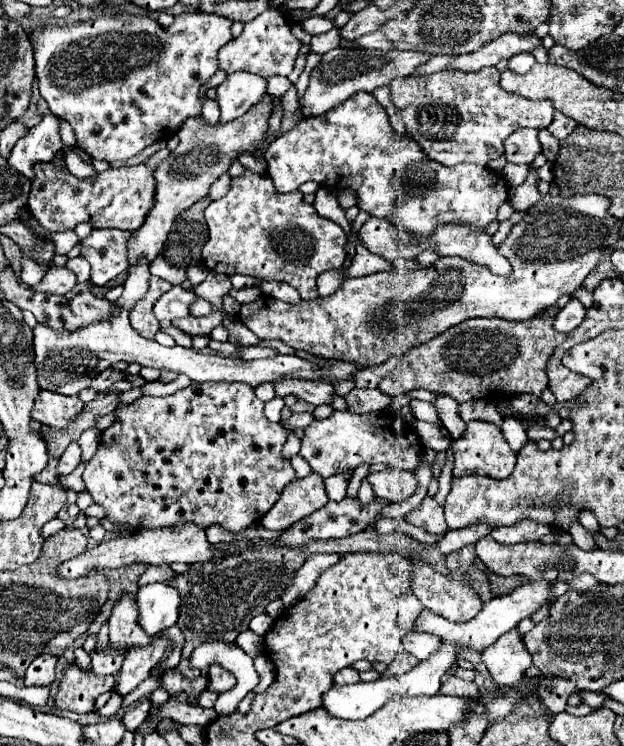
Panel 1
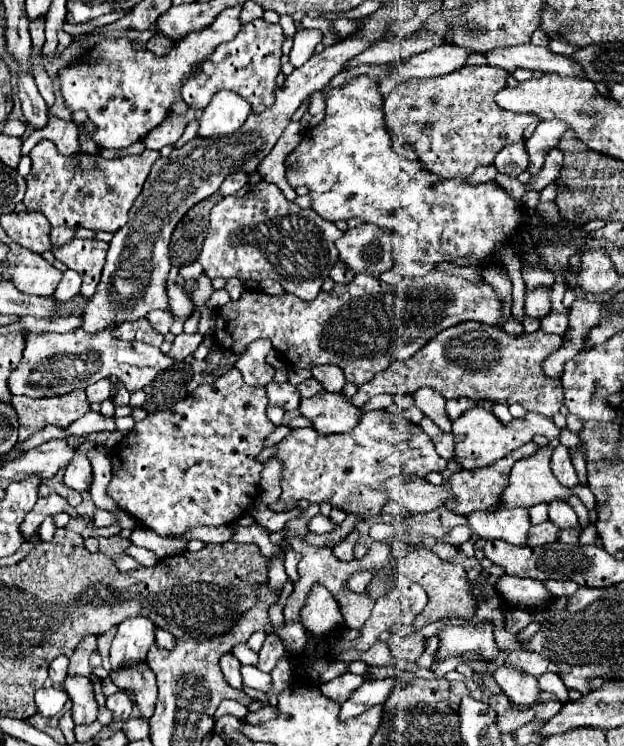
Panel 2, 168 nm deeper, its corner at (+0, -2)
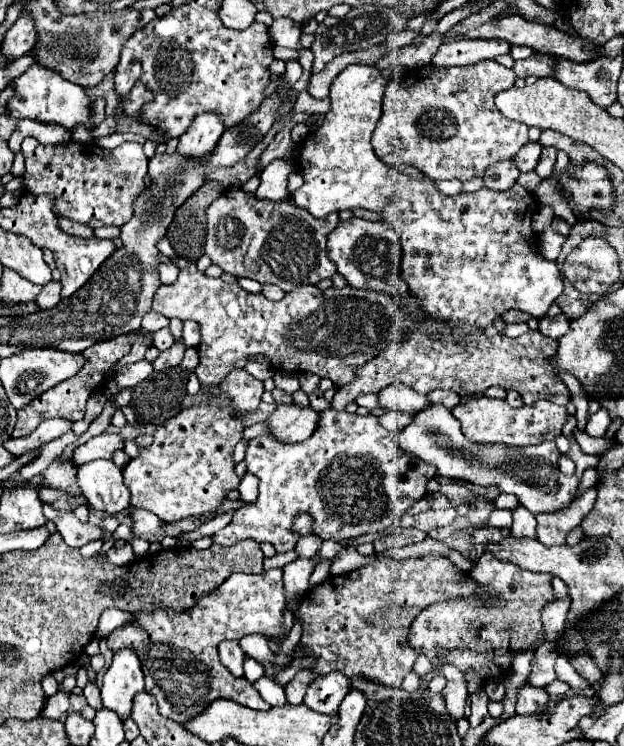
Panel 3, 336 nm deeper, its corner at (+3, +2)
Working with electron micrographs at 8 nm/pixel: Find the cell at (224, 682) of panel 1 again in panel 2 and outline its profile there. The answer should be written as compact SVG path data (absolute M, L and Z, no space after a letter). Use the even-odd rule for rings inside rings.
M224 654L220 658L220 668L222 668L222 674L232 688L242 688L244 686L242 676L240 676L240 662L234 654Z

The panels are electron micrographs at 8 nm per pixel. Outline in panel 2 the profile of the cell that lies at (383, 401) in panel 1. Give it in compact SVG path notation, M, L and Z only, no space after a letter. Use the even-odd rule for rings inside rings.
M320 392L314 398L300 400L300 412L310 418L314 428L322 434L348 432L362 418L364 408L352 406L352 398L340 392Z

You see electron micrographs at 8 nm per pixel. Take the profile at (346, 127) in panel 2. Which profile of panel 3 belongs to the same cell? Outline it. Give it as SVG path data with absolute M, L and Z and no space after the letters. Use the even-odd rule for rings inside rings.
M351 64L351 66L347 66L347 70L343 70L343 72L335 78L335 82L331 84L331 94L329 94L329 98L331 98L331 110L327 112L323 126L321 126L319 130L311 132L311 134L301 142L301 146L299 146L299 148L301 148L299 166L301 166L301 170L303 170L305 184L303 184L299 190L295 190L295 192L291 194L293 202L295 202L299 208L309 210L315 218L325 218L327 214L331 214L331 212L335 212L335 210L353 210L353 208L367 208L367 210L379 212L379 214L383 216L383 220L387 220L387 222L399 232L399 236L401 236L403 260L399 260L399 264L401 263L403 278L405 278L405 282L409 284L411 296L417 298L417 304L421 306L425 318L429 318L429 320L443 320L443 328L429 332L431 338L443 338L445 334L449 334L449 336L457 336L457 334L467 336L467 334L473 332L473 330L485 330L487 326L493 324L493 320L495 320L497 316L503 316L503 314L505 314L507 310L511 310L511 308L517 308L517 310L521 310L521 312L527 312L527 314L531 314L533 318L543 318L543 316L547 314L549 306L551 306L551 304L557 300L557 296L563 292L563 278L559 278L561 274L559 274L557 262L555 262L555 260L547 260L547 258L539 252L537 234L535 234L533 228L531 228L533 204L537 206L537 200L533 200L531 192L527 192L527 190L521 188L519 184L515 184L513 188L509 188L509 190L505 190L505 192L481 188L481 190L469 192L469 194L467 194L467 192L461 192L461 194L457 194L457 196L445 196L445 194L441 194L439 190L435 190L435 186L433 186L433 182L431 182L429 178L417 182L417 180L413 180L413 178L401 174L399 170L387 166L385 162L381 162L381 160L375 156L375 152L373 152L371 134L373 134L373 130L375 130L375 122L377 122L379 116L381 116L381 102L383 102L385 86L387 86L387 80L383 78L383 74L381 74L375 66ZM389 196L399 196L399 198L397 198L397 202L389 202ZM453 290L455 290L455 292L453 292Z

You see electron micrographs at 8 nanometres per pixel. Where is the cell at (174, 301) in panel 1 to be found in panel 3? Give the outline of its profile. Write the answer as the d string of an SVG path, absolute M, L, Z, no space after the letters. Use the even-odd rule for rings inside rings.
M155 310L147 312L143 322L141 322L141 330L145 330L145 332L155 332L155 330L161 330L161 328L167 328L167 326L169 326L169 318L161 316Z

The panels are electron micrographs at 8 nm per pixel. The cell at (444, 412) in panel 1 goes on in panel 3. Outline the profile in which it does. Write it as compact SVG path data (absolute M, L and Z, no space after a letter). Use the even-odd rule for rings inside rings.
M405 384L385 386L385 390L381 390L377 396L379 396L379 408L403 412L411 416L421 412L425 406L429 406L429 400L425 394L419 394Z

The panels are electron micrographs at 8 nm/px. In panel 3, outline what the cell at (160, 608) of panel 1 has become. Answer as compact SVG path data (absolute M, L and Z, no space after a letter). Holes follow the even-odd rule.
M119 650L113 656L113 664L107 670L101 686L101 700L107 710L113 710L121 720L131 716L133 698L143 692L141 662L133 650Z

